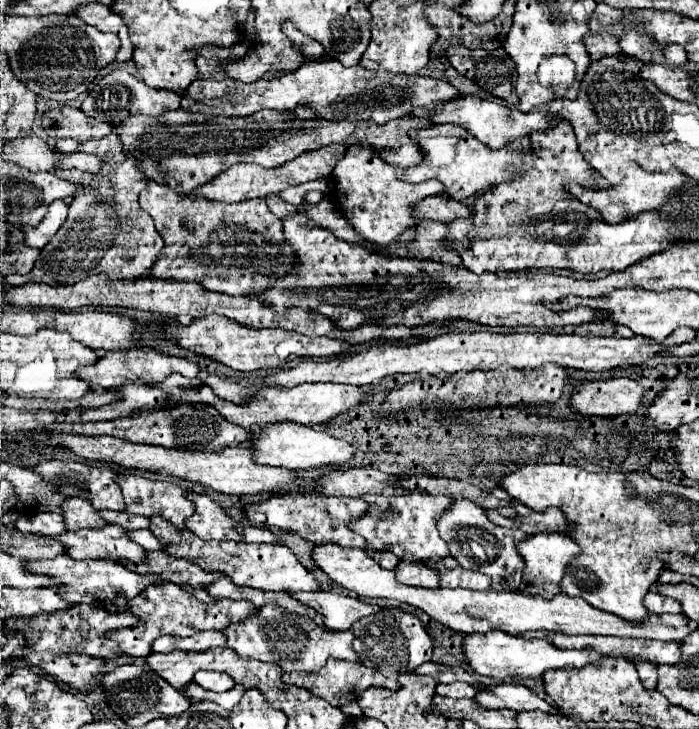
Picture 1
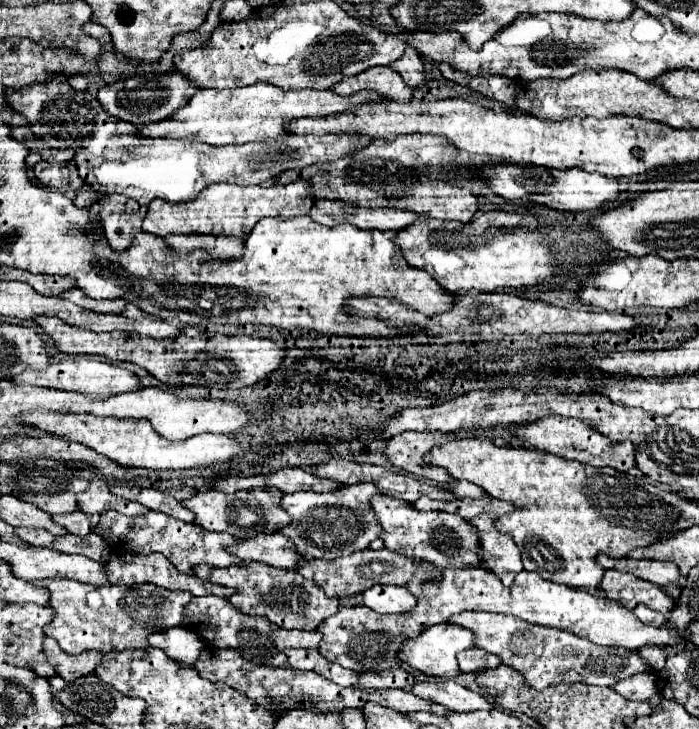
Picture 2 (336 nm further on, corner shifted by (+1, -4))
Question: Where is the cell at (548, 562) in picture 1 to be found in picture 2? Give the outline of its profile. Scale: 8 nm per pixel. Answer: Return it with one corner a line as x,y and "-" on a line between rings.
479,515
471,519
471,523
479,529
485,567
495,573
503,581
503,585
511,585
515,575
523,571
519,547
515,545
511,535
497,531
493,517

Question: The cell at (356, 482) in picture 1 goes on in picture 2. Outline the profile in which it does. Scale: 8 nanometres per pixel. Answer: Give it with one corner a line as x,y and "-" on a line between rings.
295,467
295,469
283,469
273,475
269,475
269,485
281,489
283,493
295,493
295,491
315,491
315,493
327,493
337,489
333,481
315,477
313,473

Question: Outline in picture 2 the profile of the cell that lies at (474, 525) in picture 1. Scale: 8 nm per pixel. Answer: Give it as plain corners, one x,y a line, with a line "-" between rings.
387,495
371,497
371,505
375,509
377,521
383,525
383,533
379,535
385,541
389,551
429,559
437,567
481,567
481,551
479,551
479,531
471,527
469,521
459,515
443,513
443,511
419,511
411,503
401,499
391,499

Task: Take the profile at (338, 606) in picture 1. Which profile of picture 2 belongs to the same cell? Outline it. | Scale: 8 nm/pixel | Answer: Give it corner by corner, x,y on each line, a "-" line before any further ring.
251,563
245,567
231,565
223,571
209,571
209,581
225,587
233,587
239,593
229,597
229,601
247,615
265,615
271,623
277,623
285,629
305,629
313,631
323,619
339,611
339,599
331,599
315,585
311,579
305,579
297,571
277,569
265,563

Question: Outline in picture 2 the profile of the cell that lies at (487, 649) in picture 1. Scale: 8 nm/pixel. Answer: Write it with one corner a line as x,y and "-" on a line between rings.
443,623
443,625
435,625
435,627
427,627
417,639
409,639
403,643
403,651
399,651
399,657
411,665
413,669
425,673
425,675
433,675
433,677
447,677
453,679
455,675
459,675
459,665
457,665
457,653
477,647
475,645
475,633
467,631
465,627
459,625
451,625
451,623

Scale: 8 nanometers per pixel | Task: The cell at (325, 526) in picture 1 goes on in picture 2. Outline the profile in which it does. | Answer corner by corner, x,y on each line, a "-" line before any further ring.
255,489
255,491
235,491
235,493
207,491
183,501
183,505
195,513
195,525
203,529
217,533
225,531
235,539
251,539
251,535
259,535
263,531
273,533
279,531
279,527
291,523
291,517
281,507
279,501
281,497
283,493
275,489

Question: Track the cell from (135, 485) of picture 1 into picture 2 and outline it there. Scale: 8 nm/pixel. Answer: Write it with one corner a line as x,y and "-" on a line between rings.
76,469
74,475
91,480
89,489
79,495
79,509
83,513
103,513
103,511
111,511
111,509
115,509
123,515
131,515
131,517
147,513
147,507
133,503
133,501
127,501
119,495
111,495
109,485
101,477
93,475
88,469

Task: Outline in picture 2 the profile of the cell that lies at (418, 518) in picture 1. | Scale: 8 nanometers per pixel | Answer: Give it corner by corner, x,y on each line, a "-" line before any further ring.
359,483
341,487
329,493
297,491
283,495
281,505
291,515
291,525
283,527
295,549
305,559
337,559
353,551
363,551
373,539
379,537
379,523
375,523
375,513
371,511
371,495
377,495
379,489
373,483

